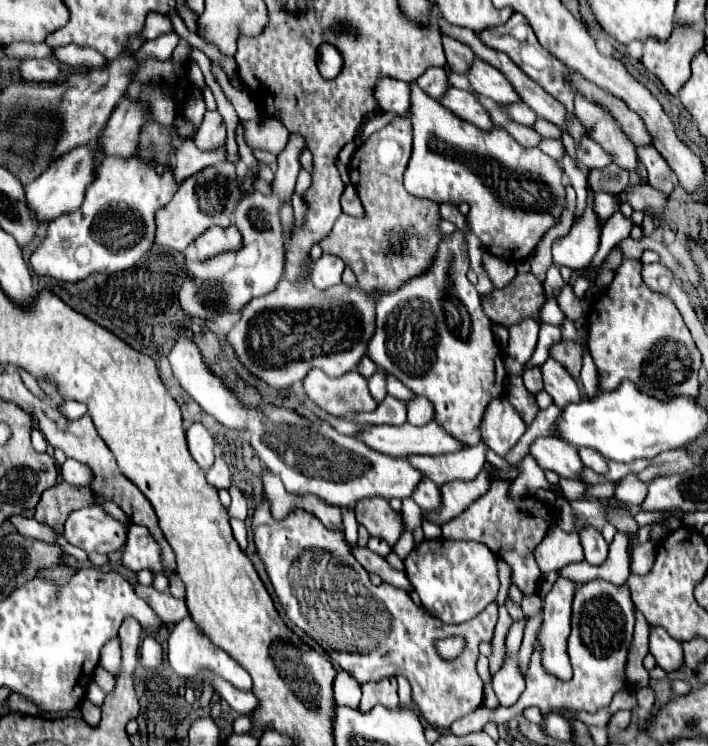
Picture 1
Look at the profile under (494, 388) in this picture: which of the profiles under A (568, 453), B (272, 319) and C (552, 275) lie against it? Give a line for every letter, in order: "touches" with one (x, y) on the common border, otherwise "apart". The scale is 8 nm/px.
A: apart
B: touches (374, 322)
C: apart

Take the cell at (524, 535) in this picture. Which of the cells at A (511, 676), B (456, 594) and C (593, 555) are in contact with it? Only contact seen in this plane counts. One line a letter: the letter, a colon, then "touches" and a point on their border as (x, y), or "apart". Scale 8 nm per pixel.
A: apart
B: touches (475, 541)
C: apart

